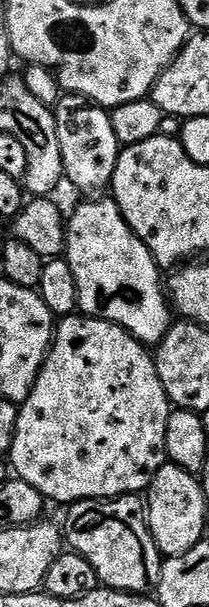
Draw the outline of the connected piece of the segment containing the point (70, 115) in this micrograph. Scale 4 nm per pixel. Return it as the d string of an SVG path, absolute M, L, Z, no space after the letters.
M65 93L55 103L53 116L59 129L59 145L63 153L65 179L73 182L81 191L101 193L110 186L115 173L115 165L121 156L122 144L116 139L112 128L112 117L106 108L93 103L87 97Z

